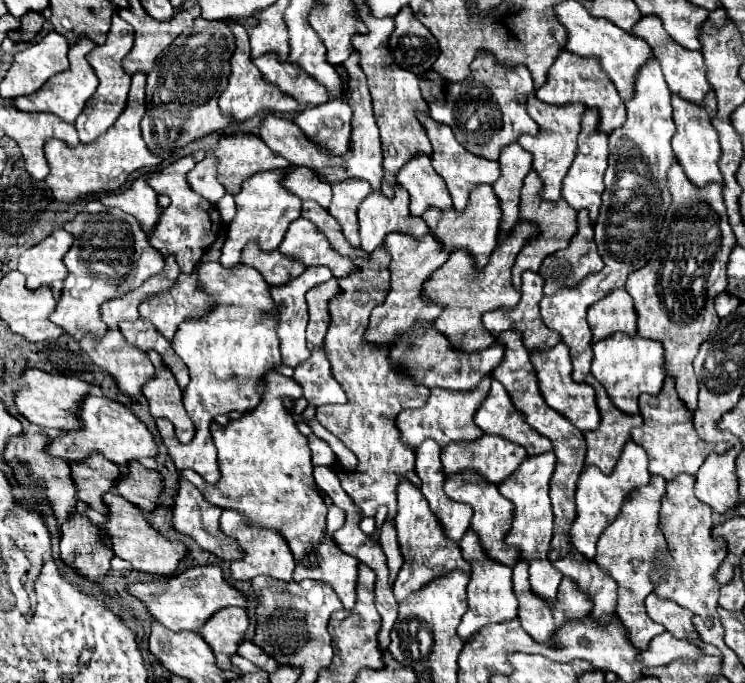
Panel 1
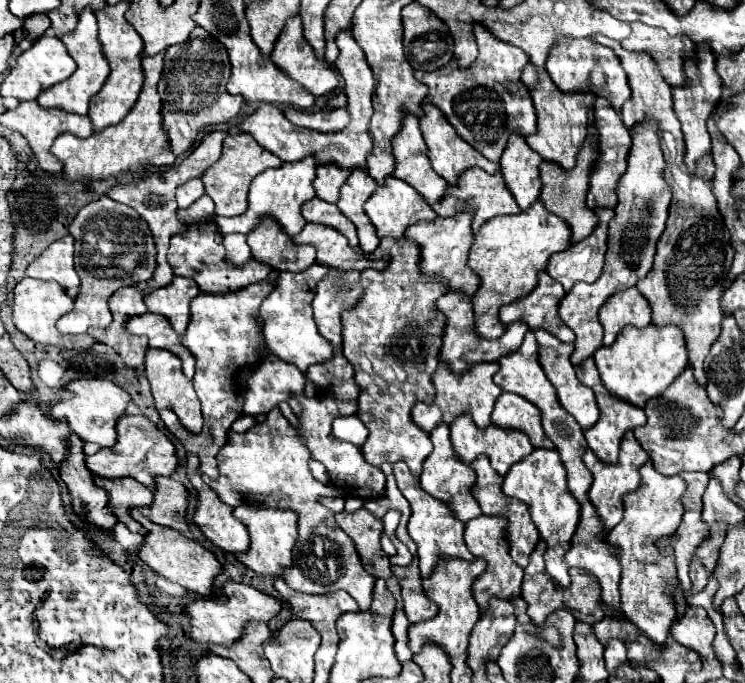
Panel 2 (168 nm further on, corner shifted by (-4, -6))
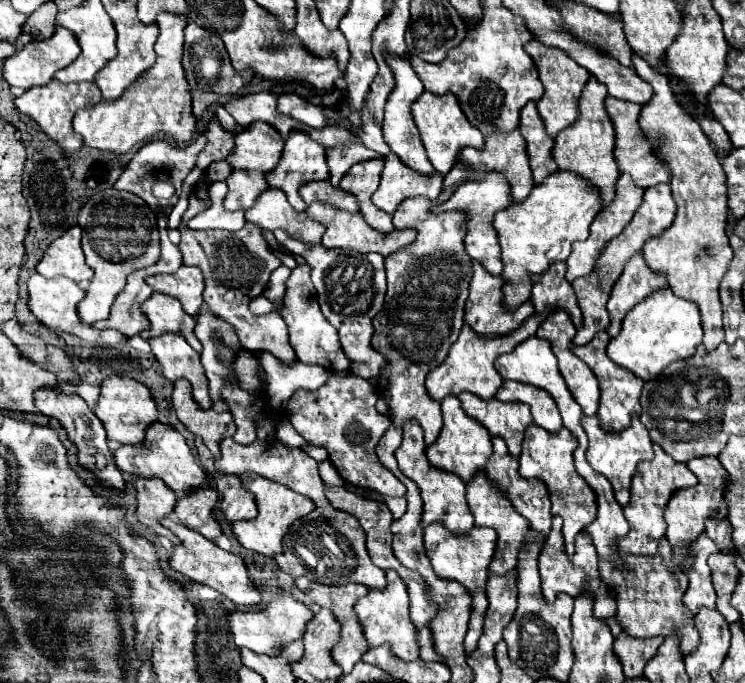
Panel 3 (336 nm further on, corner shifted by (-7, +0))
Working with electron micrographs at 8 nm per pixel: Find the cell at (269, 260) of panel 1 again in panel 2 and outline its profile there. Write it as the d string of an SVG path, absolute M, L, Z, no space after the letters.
M269 218L247 236L247 244L251 246L253 260L269 264L277 272L303 272L315 264L315 248L295 246Z

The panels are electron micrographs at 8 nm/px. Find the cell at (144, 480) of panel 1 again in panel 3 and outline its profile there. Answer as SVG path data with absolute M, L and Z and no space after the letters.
M202 488L178 500L174 516L190 530L202 534L208 540L216 540L222 534L222 528L214 518L216 502L218 502L218 492L214 488Z

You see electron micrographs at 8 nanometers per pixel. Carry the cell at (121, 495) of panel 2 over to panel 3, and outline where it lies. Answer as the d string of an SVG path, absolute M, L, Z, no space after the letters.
M138 478L134 482L136 490L138 490L138 520L148 526L152 532L166 536L170 542L180 544L180 540L176 536L170 534L170 530L166 530L160 520L170 516L178 498L174 494L174 490L170 490L160 478Z

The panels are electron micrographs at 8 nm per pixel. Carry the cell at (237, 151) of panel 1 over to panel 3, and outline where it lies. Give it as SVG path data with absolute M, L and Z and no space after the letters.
M254 122L248 128L240 130L236 136L236 148L228 156L228 162L234 166L234 172L228 176L228 196L224 206L228 210L238 210L238 208L252 208L256 198L268 188L266 174L276 168L280 156L282 156L284 140L280 138L280 132L274 126L268 126L266 122Z

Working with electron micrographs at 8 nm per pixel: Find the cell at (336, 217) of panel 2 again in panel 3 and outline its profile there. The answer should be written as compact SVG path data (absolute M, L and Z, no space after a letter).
M328 180L322 182L304 182L300 186L300 196L304 198L306 204L312 202L328 202L340 210L346 212L356 212L356 198L352 198L352 194L348 194L346 190L340 190L340 186L332 186Z

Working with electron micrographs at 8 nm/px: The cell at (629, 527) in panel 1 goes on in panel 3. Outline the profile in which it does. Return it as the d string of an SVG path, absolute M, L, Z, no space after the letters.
M654 446L656 456L650 462L640 462L636 468L636 476L632 476L632 488L630 488L630 502L624 506L624 516L630 524L630 532L626 538L620 538L620 554L656 554L658 552L658 540L666 534L666 522L664 522L664 508L666 502L672 496L672 490L684 488L684 486L696 486L698 478L688 470L686 464L672 462L660 446Z

